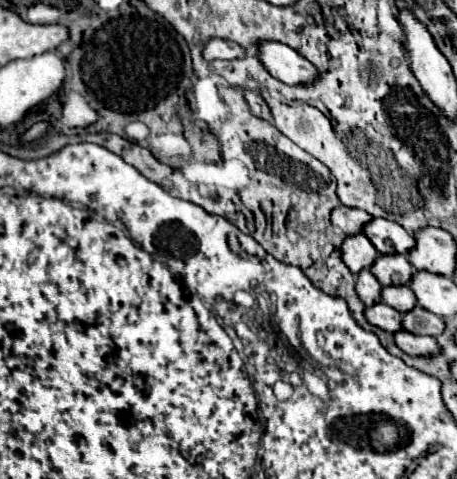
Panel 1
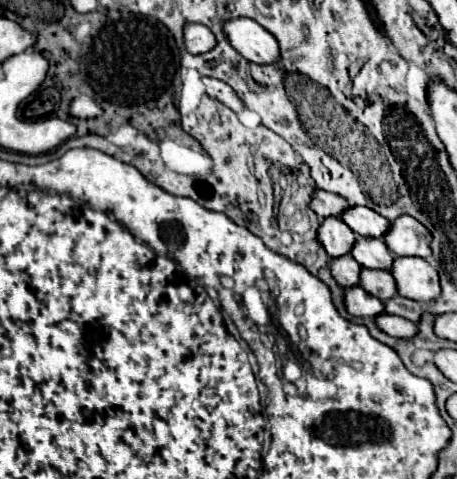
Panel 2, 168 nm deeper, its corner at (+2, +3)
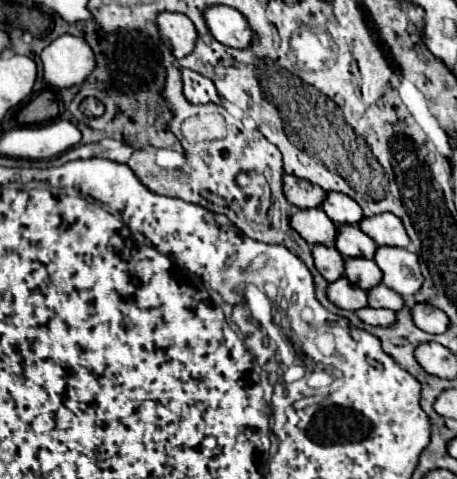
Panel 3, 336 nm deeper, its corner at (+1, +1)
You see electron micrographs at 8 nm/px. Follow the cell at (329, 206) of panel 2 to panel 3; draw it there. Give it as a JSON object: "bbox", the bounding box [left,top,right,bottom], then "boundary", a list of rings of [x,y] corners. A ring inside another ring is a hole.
{"bbox":[282,174,326,208],"boundary":[[[290,174],[282,176],[282,184],[284,184],[286,200],[298,208],[318,208],[326,198],[326,192],[320,186],[314,186]]]}

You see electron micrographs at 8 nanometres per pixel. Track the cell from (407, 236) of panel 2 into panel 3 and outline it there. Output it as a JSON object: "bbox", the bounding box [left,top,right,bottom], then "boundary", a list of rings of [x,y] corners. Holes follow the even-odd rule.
{"bbox":[358,212,410,248],"boundary":[[[382,212],[382,214],[376,214],[376,216],[364,216],[358,222],[358,226],[378,246],[402,246],[402,248],[406,248],[408,242],[410,242],[402,222],[390,212]]]}

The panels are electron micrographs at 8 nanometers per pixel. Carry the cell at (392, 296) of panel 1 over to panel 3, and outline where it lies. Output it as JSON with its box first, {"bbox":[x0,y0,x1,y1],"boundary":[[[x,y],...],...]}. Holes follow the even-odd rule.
{"bbox":[344,258,382,290],"boundary":[[[344,258],[344,276],[362,290],[370,290],[382,282],[382,272],[368,258]]]}

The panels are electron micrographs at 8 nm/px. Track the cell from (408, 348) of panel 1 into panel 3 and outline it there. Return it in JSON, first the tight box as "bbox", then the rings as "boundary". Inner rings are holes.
{"bbox":[354,308,396,326],"boundary":[[[362,308],[362,310],[356,310],[354,312],[364,324],[372,324],[372,326],[390,326],[394,324],[396,320],[396,314],[392,310],[386,310],[386,308]]]}

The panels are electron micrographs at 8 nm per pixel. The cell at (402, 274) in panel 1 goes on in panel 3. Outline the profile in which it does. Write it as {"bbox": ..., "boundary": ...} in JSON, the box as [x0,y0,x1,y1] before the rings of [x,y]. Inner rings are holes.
{"bbox":[334,224,376,258],"boundary":[[[354,224],[338,226],[334,246],[342,256],[350,258],[374,258],[376,250],[376,242]]]}

